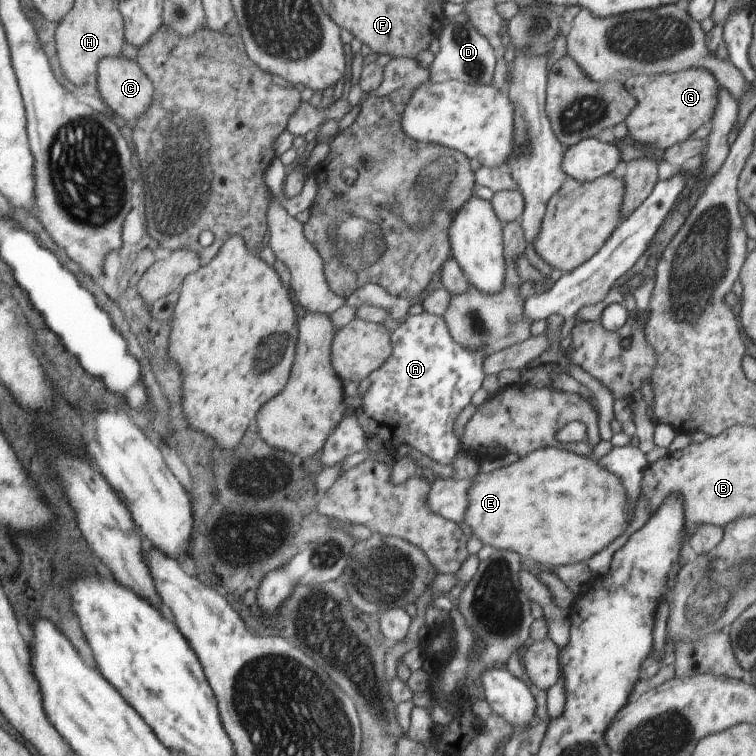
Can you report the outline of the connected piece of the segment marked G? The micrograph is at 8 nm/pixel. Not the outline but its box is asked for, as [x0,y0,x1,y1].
[624,67,719,150]

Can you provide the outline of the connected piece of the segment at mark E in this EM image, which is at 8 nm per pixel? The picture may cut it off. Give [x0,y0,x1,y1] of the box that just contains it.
[464,447,634,568]

